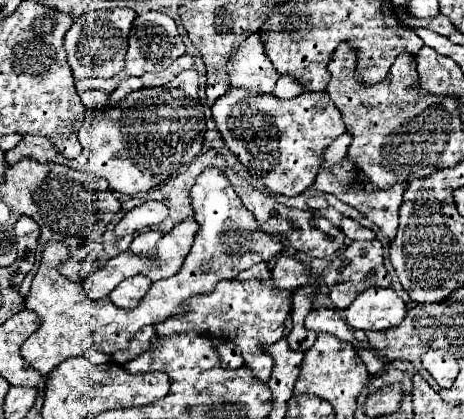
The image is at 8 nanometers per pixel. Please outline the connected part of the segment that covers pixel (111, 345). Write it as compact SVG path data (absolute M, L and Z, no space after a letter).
M206 167L198 175L196 183L190 189L190 201L194 209L194 219L200 225L194 245L182 269L170 279L152 283L150 291L144 295L136 309L120 309L112 303L110 297L92 301L84 293L82 283L68 281L64 275L60 275L59 265L68 258L68 248L56 241L46 243L40 269L32 279L28 297L24 299L26 309L34 311L42 319L42 323L20 345L20 355L36 371L40 371L42 377L46 377L64 359L78 357L88 349L96 349L108 355L126 349L132 337L142 327L158 325L170 317L182 315L184 311L188 311L186 307L190 305L192 297L214 291L218 281L234 279L244 269L250 269L260 261L268 261L272 255L278 255L284 249L278 237L264 235L262 231L258 231L254 215L242 205L232 183L220 169Z

